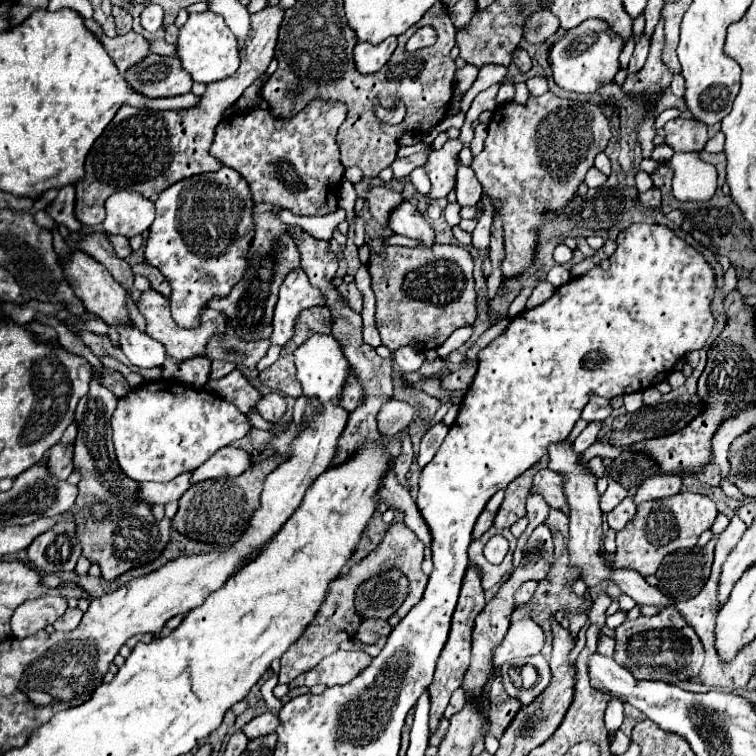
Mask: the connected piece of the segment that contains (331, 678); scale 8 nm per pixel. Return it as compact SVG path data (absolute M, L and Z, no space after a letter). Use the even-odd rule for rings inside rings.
M337 650L331 656L323 658L313 670L297 676L289 686L315 686L315 684L325 684L325 686L343 686L347 684L355 674L359 674L363 668L371 664L371 656L365 652L343 652Z

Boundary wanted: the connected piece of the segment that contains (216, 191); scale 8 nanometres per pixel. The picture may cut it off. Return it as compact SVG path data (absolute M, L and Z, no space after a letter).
M225 166L215 172L185 178L157 196L157 216L145 240L145 264L155 266L171 284L171 314L181 328L197 328L201 322L201 310L209 304L209 300L215 296L229 296L231 288L245 276L249 246L255 234L253 206L255 202L251 198L249 184L241 178L237 170Z

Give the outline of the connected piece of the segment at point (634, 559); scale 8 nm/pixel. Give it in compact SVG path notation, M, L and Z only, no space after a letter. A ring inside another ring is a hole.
M679 492L671 498L643 502L637 506L637 512L631 522L623 530L617 532L617 552L611 568L627 568L637 570L641 576L651 576L661 566L667 554L673 554L681 548L695 548L699 536L713 526L717 518L717 506L711 498L695 492Z

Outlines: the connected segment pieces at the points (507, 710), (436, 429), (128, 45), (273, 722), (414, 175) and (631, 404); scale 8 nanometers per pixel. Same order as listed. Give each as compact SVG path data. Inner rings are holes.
M499 674L491 680L491 690L489 690L489 700L491 700L491 710L489 710L489 732L495 738L501 738L503 732L507 730L507 726L511 724L511 720L515 718L515 714L519 712L521 704L511 700L507 696L507 692L503 690L503 682Z
M439 422L437 426L433 426L433 428L423 436L419 456L415 458L415 462L417 462L417 466L419 466L419 468L423 468L423 466L425 466L425 464L435 456L437 448L439 448L439 446L441 446L441 442L445 440L447 432L449 432L449 428L447 428L445 424L441 424L441 422Z
M129 32L125 36L115 36L115 38L101 34L101 36L97 36L97 40L103 44L103 48L107 50L107 54L111 56L111 60L115 62L115 66L121 74L127 68L131 68L131 64L135 64L135 62L143 60L147 54L151 54L147 40L143 36L139 36L137 32Z
M265 712L265 714L253 718L251 722L247 722L247 724L243 726L243 734L245 734L249 740L253 740L253 738L267 736L267 734L275 732L277 726L279 726L279 718L277 718L275 714L271 714L271 712Z
M415 168L409 176L411 176L411 182L419 194L423 194L423 196L429 194L429 180L427 180L427 174L423 168Z
M637 392L637 394L627 394L625 396L625 410L627 412L635 412L643 406L643 392Z

